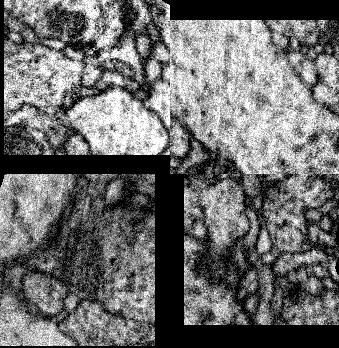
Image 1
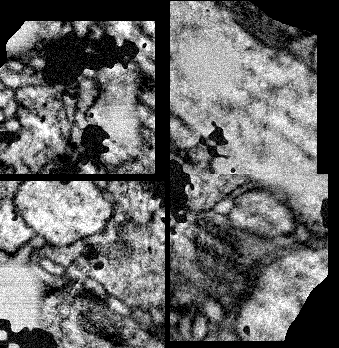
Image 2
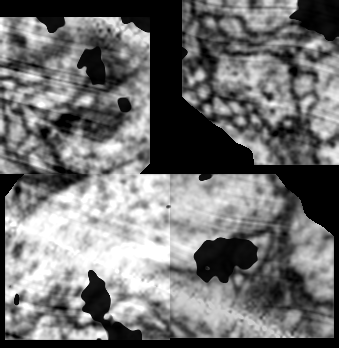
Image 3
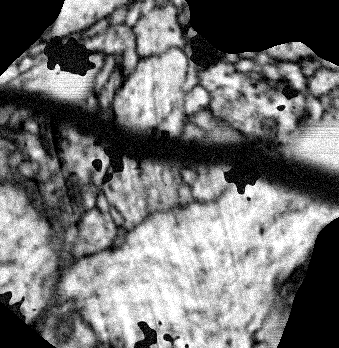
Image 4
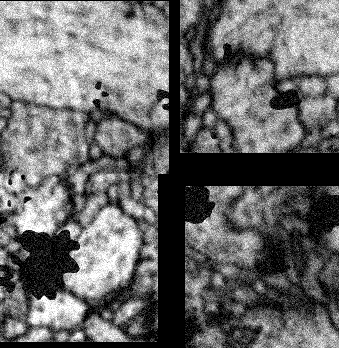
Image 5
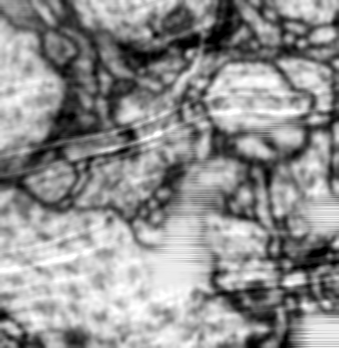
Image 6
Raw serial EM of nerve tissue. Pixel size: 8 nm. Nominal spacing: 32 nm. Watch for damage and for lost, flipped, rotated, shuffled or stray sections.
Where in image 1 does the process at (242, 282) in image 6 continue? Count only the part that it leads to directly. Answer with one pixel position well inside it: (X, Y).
(225, 203)

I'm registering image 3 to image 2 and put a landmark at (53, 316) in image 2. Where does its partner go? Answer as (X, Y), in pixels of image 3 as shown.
(84, 160)

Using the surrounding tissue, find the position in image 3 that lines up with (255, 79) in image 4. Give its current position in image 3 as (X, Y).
(248, 103)

